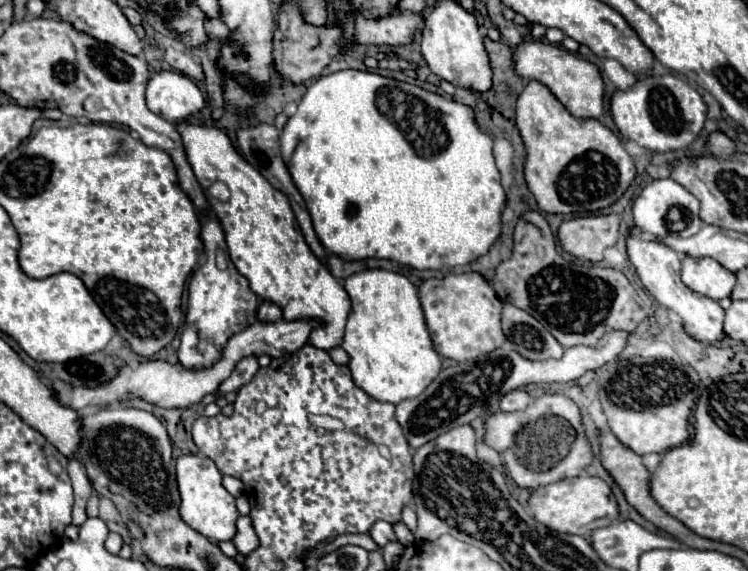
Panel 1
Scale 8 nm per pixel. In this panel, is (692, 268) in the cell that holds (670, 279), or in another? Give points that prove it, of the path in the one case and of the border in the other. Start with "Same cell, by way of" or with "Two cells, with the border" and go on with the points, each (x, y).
Two cells, with the border (682, 257), (682, 283), (688, 289), (694, 291), (694, 293), (699, 293), (704, 295), (704, 297), (720, 302)

